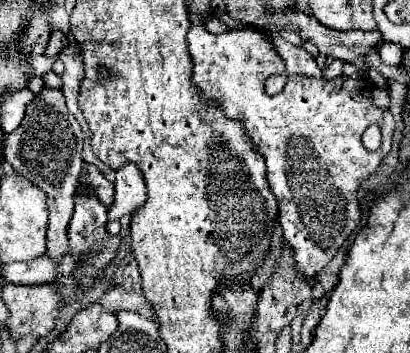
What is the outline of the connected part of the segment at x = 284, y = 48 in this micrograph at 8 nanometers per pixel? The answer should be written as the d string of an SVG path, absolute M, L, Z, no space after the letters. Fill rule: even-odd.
M273 35L273 47L281 55L286 66L286 73L304 74L322 78L322 70L318 67L315 58L303 47L293 45L277 35Z

